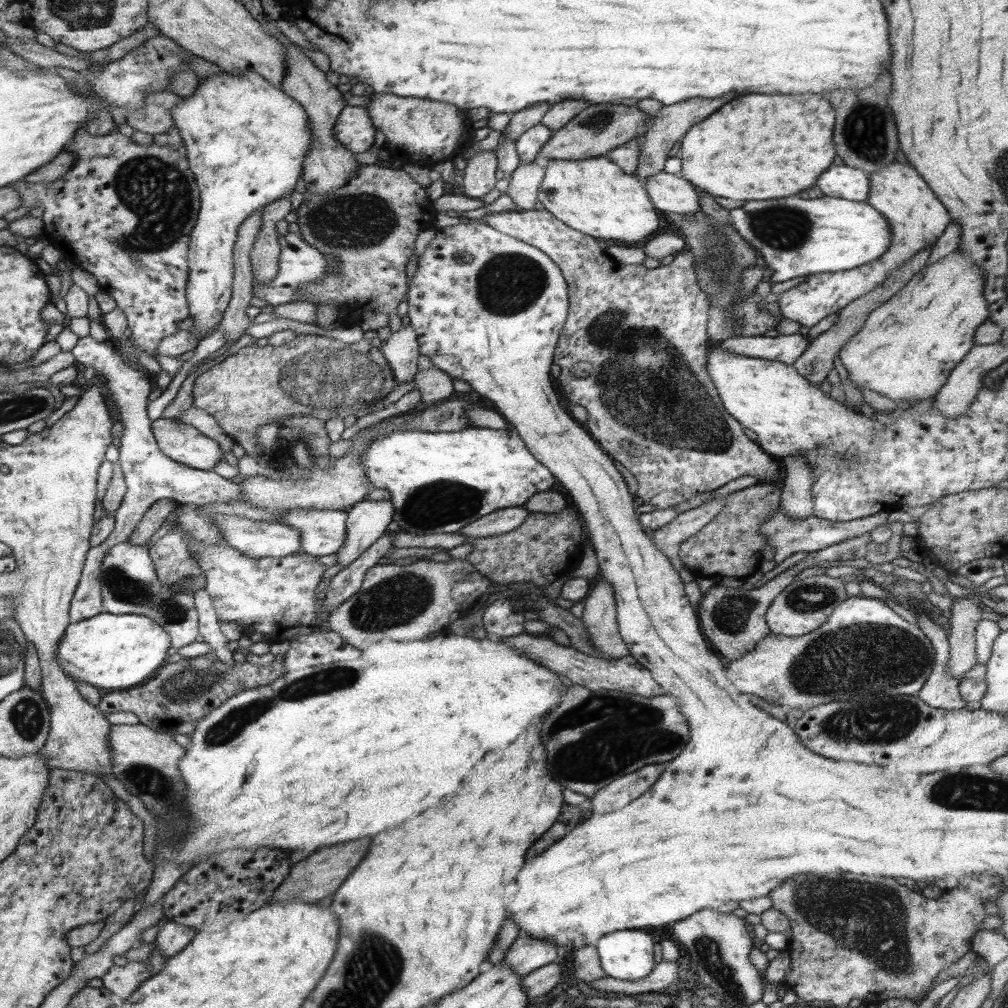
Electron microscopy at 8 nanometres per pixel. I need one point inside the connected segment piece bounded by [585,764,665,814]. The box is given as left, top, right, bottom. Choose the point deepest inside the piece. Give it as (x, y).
(617, 794)

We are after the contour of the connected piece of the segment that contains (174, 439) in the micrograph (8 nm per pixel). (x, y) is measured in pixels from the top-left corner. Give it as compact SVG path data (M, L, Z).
M159 418L153 420L153 436L165 456L189 468L211 472L219 462L223 462L223 450L219 444L199 434L193 426Z

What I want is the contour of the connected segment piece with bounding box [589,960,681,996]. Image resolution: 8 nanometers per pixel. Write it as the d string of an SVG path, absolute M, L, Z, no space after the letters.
M661 960L653 972L641 980L641 982L625 982L625 980L613 980L609 976L601 978L601 980L593 980L589 986L593 990L599 990L599 992L613 992L613 994L653 994L653 992L665 992L669 986L673 986L675 982L679 982L679 962L677 960Z

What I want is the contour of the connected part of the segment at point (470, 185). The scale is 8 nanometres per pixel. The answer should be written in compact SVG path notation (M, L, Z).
M479 152L467 160L467 166L461 172L463 180L459 182L459 186L463 188L465 196L481 198L483 194L495 188L497 182L495 172L497 172L495 152Z

